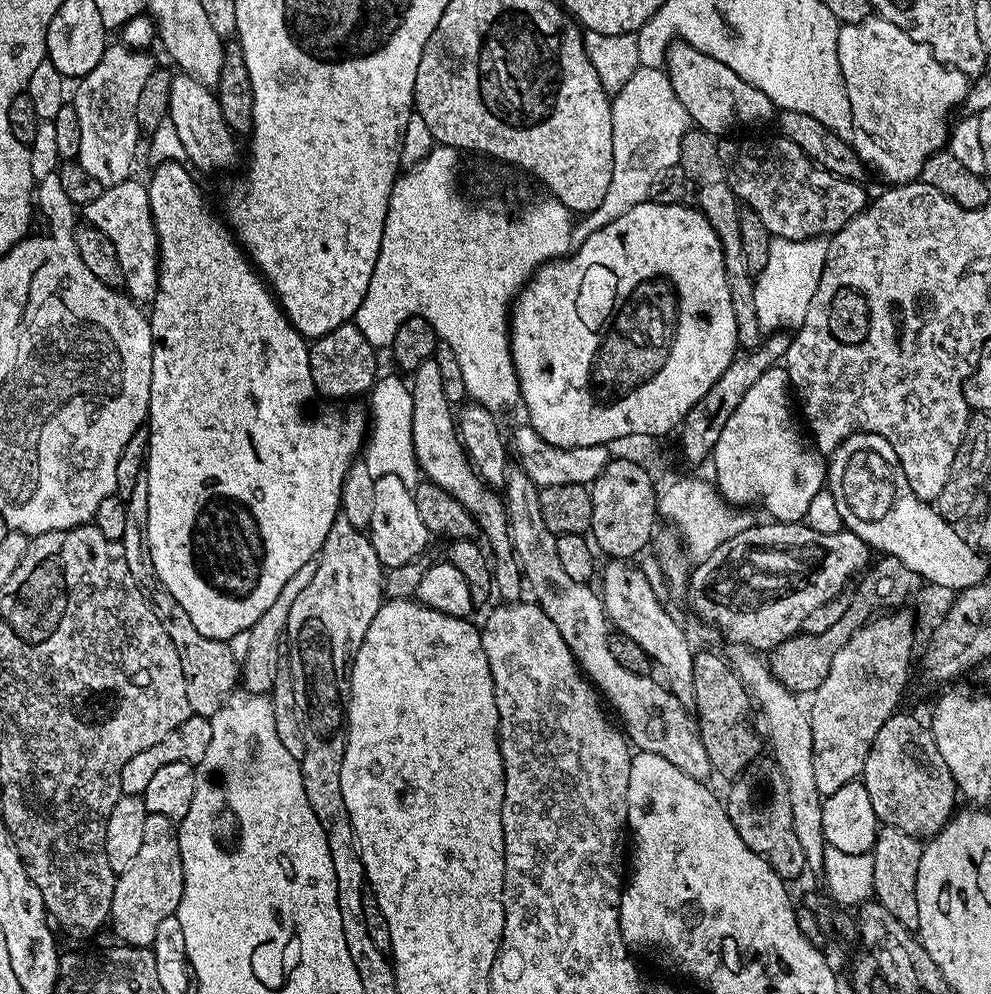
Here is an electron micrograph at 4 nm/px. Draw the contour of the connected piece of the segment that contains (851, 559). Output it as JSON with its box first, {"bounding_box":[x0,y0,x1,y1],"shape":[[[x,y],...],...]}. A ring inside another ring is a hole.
{"bounding_box":[688,522,870,654],"shape":[[[756,522],[752,528],[744,530],[740,534],[734,535],[729,541],[723,542],[707,560],[695,565],[691,569],[688,577],[688,588],[692,592],[692,604],[696,607],[696,612],[704,620],[709,620],[716,628],[721,628],[730,639],[736,640],[737,645],[743,646],[749,650],[755,650],[761,654],[771,653],[772,649],[777,648],[782,642],[786,642],[792,636],[797,635],[801,631],[803,623],[814,610],[818,610],[820,606],[835,596],[841,595],[845,591],[844,588],[848,584],[848,579],[859,577],[861,573],[869,567],[870,549],[866,542],[862,542],[862,538],[858,538],[858,534],[847,530],[841,530],[834,534],[818,534],[818,530],[810,530],[807,524],[803,522]]]}

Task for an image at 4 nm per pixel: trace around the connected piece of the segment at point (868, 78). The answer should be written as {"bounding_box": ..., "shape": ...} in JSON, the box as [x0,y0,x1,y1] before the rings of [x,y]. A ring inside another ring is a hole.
{"bounding_box":[836,18,969,185],"shape":[[[869,18],[860,24],[846,24],[836,34],[836,67],[842,70],[844,94],[850,102],[852,134],[850,143],[860,160],[888,180],[889,185],[911,184],[920,180],[922,166],[948,143],[950,119],[948,111],[963,105],[968,93],[969,77],[946,67],[922,42],[914,42],[910,34],[898,30],[894,22]]]}

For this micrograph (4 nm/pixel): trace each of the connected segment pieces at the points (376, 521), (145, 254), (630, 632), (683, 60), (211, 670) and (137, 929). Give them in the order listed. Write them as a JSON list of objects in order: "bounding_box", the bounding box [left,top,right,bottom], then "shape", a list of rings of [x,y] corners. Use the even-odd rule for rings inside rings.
[{"bounding_box":[367,474,430,569],"shape":[[[395,474],[377,476],[374,482],[374,511],[368,527],[367,535],[374,546],[374,554],[378,554],[380,563],[385,569],[394,566],[406,566],[406,562],[421,559],[428,548],[430,533],[426,530],[426,522],[422,522],[422,514],[418,514],[418,506],[412,497],[412,489],[406,486]]]},{"bounding_box":[82,178,160,302],"shape":[[[136,178],[123,180],[120,184],[105,187],[94,202],[83,205],[82,216],[94,225],[118,250],[118,262],[122,266],[127,295],[137,302],[151,302],[160,292],[160,243],[150,210],[147,187]]]},{"bounding_box":[598,559,695,709],"shape":[[[609,559],[608,565],[603,565],[604,581],[598,584],[598,591],[604,601],[604,610],[609,621],[620,632],[625,632],[636,648],[646,650],[653,663],[667,669],[671,677],[669,692],[675,694],[678,702],[686,709],[695,709],[694,702],[694,647],[688,641],[686,633],[680,629],[680,624],[664,609],[659,595],[651,589],[650,582],[644,577],[639,567],[623,560]]]},{"bounding_box":[666,42,774,138],"shape":[[[683,42],[669,44],[666,53],[666,73],[672,83],[678,102],[685,107],[689,121],[699,131],[707,132],[713,138],[723,137],[731,128],[740,128],[743,124],[760,124],[774,116],[774,105],[762,90],[746,82],[730,66],[710,58],[708,52],[702,52]]]},{"bounding_box":[146,586,242,718],"shape":[[[153,586],[146,592],[148,601],[152,604],[154,614],[158,614],[158,622],[162,622],[166,634],[170,634],[170,642],[174,642],[174,650],[178,650],[178,658],[182,661],[182,674],[186,674],[186,699],[190,702],[190,710],[198,716],[211,718],[237,691],[238,681],[242,676],[242,668],[238,657],[231,647],[223,640],[206,638],[190,622],[190,614],[174,602],[174,594],[170,590]]]},{"bounding_box":[110,813,184,948],"shape":[[[148,813],[138,855],[130,862],[130,867],[119,872],[114,886],[110,928],[116,931],[117,941],[134,948],[151,948],[162,918],[175,916],[184,889],[182,854],[176,829],[177,825],[170,818]]]}]

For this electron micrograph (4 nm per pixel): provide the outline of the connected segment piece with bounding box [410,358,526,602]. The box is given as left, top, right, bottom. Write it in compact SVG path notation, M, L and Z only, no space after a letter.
M433 358L422 362L416 372L411 373L410 387L414 398L414 418L412 419L412 437L414 438L414 454L416 465L431 483L442 486L480 525L483 539L488 539L487 547L492 547L494 557L494 592L501 601L516 602L525 595L526 585L524 572L516 552L512 549L512 531L508 525L508 509L503 499L493 489L487 487L479 473L469 463L469 456L464 451L460 433L457 431L457 417L453 405L449 404L442 387L442 377L438 371L438 362Z

